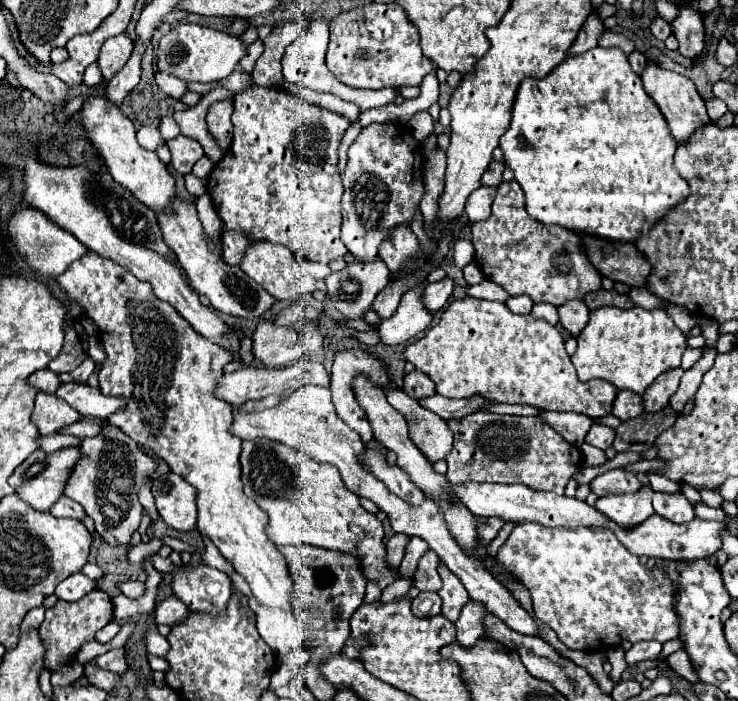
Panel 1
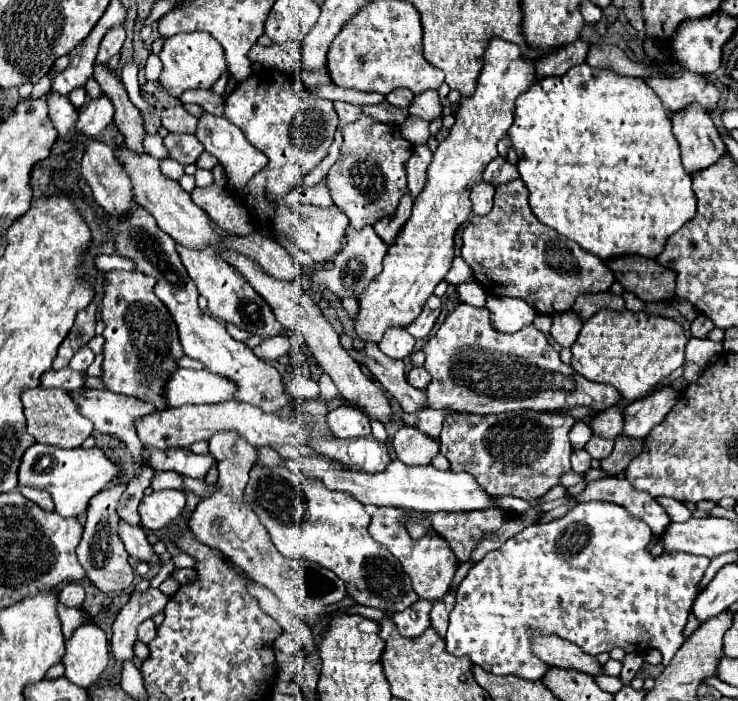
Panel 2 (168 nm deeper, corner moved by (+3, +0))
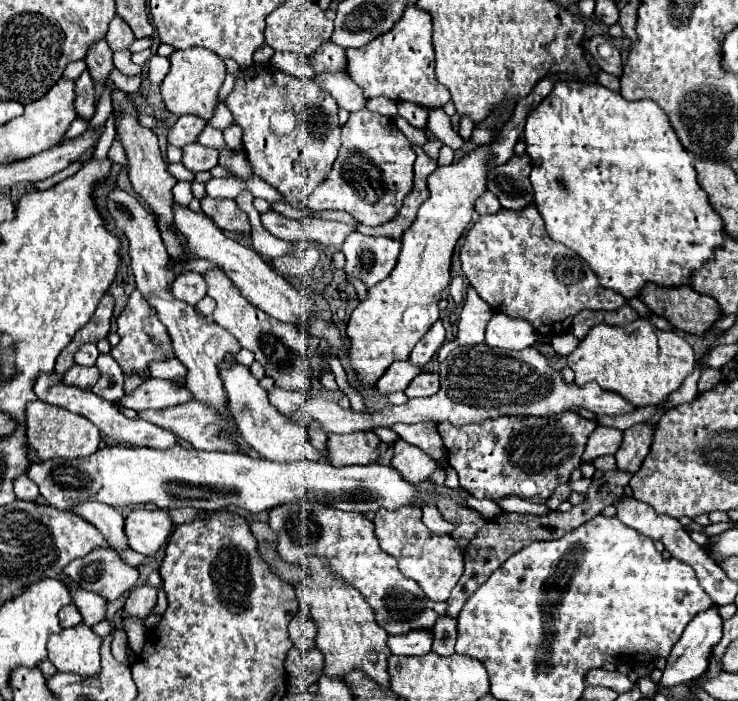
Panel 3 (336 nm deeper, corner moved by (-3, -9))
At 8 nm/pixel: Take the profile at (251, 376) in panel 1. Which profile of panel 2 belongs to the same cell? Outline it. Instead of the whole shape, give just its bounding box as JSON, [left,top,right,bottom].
[164,368,234,408]

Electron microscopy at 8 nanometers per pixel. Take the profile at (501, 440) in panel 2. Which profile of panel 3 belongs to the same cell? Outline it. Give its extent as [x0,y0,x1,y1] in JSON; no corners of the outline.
[438,413,596,503]

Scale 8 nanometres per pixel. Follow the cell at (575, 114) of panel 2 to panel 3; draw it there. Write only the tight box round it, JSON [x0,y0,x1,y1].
[524,81,722,299]

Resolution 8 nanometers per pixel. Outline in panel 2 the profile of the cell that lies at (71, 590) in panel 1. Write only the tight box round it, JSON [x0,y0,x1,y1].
[60,584,84,608]

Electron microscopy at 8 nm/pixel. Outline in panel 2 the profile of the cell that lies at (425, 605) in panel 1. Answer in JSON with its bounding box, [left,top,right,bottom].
[392,600,432,638]

